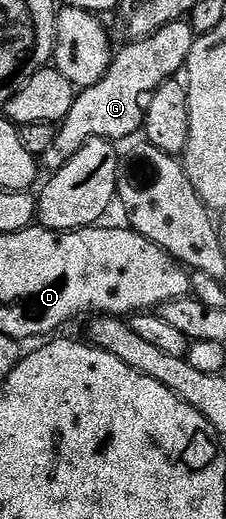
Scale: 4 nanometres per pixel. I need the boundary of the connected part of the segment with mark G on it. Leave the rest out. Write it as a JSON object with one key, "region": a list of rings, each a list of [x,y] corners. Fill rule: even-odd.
{"region":[[[187,20],[175,21],[163,25],[157,33],[144,37],[140,41],[128,41],[115,50],[110,67],[98,83],[88,89],[81,89],[74,99],[74,107],[70,107],[70,115],[61,121],[56,129],[54,143],[50,143],[50,151],[42,158],[42,165],[48,171],[61,169],[88,141],[89,137],[106,139],[113,143],[121,143],[127,137],[139,134],[144,127],[146,111],[150,107],[150,99],[154,99],[154,91],[162,87],[162,83],[173,80],[176,73],[185,68],[190,59],[194,32]]]}

